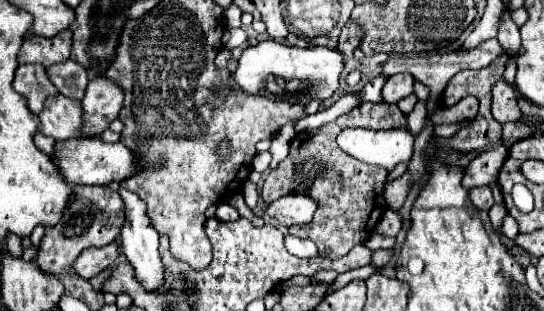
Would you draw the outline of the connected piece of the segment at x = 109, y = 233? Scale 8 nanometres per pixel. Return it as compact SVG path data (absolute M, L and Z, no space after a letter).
M73 186L73 194L63 210L61 220L55 226L49 226L41 238L37 264L45 272L53 272L57 276L77 276L73 270L75 258L89 246L105 246L113 242L119 236L123 222L123 202L117 192L109 190L107 186Z

